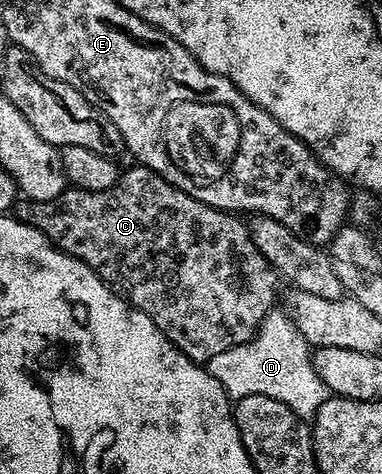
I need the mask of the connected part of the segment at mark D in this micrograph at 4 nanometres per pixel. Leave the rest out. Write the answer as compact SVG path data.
M272 308L266 319L262 319L257 333L240 345L240 393L270 395L270 399L286 403L294 415L305 419L315 417L318 407L322 407L330 394L322 379L318 379L318 371L314 371L313 352L313 346L308 344L291 316L283 308Z

